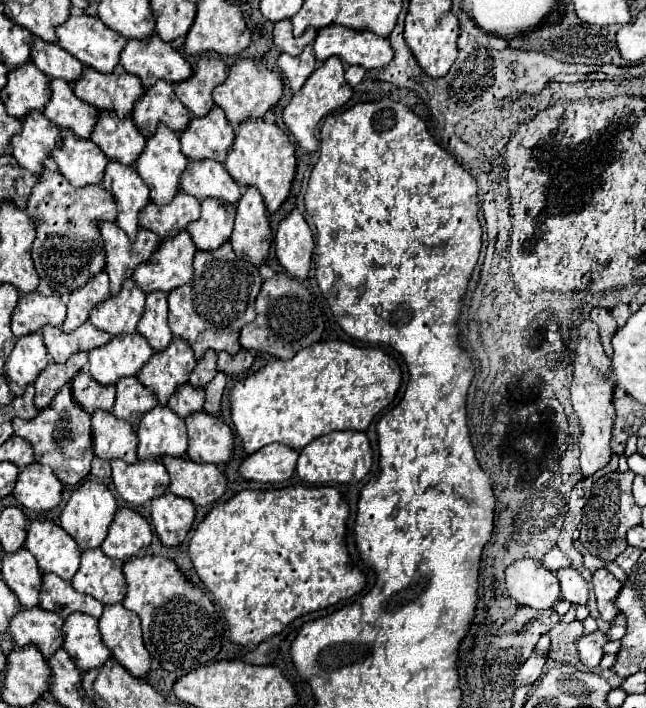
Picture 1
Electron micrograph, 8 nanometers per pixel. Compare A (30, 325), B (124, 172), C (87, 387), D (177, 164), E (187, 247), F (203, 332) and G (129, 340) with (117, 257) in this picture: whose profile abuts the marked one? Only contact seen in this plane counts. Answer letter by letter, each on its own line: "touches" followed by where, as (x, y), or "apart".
A: apart
B: touches (126, 232)
C: apart
D: apart
E: touches (147, 259)
F: apart
G: apart

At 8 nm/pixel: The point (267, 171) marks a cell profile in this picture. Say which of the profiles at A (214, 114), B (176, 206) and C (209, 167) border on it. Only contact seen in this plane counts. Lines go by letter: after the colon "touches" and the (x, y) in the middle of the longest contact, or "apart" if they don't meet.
A: touches (231, 145)
B: apart
C: touches (232, 176)

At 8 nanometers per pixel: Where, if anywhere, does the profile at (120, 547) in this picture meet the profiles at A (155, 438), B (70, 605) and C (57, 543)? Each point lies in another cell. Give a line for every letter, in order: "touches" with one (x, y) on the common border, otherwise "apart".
A: apart
B: apart
C: apart

